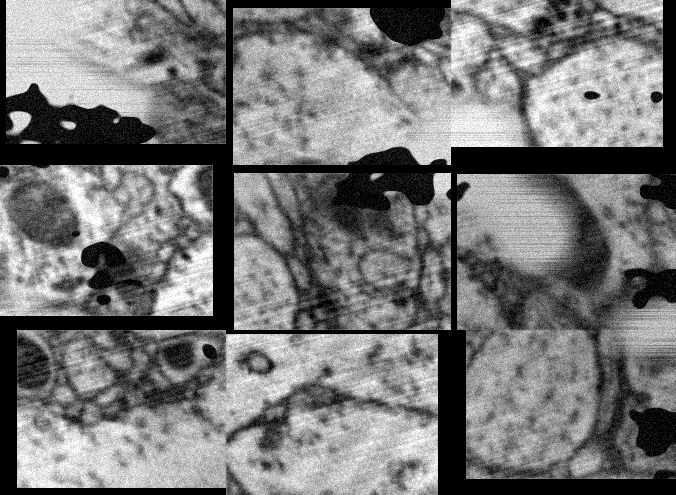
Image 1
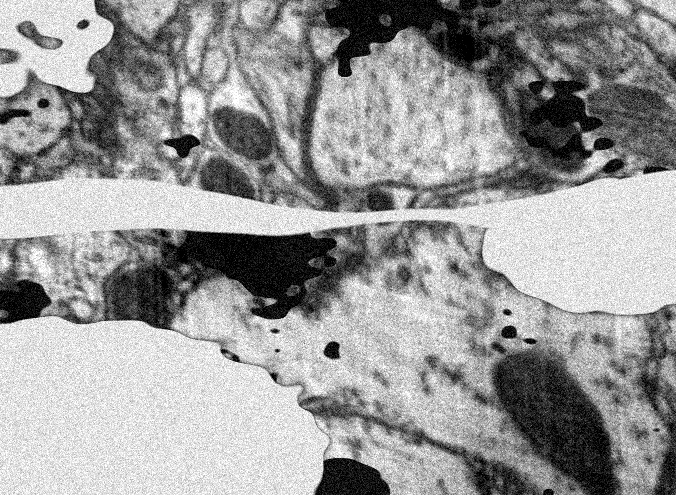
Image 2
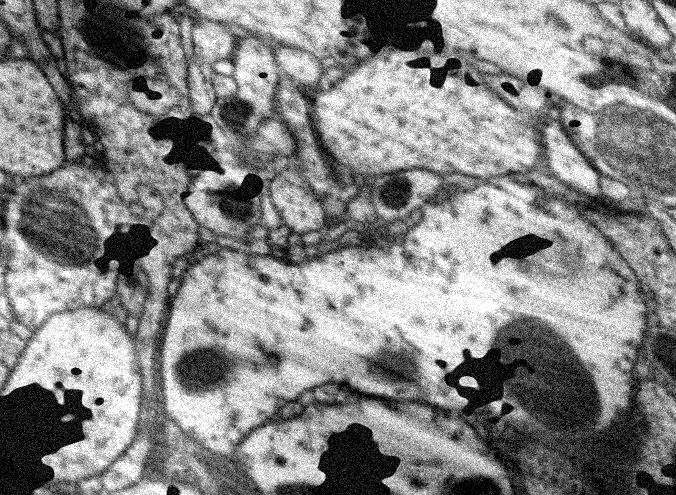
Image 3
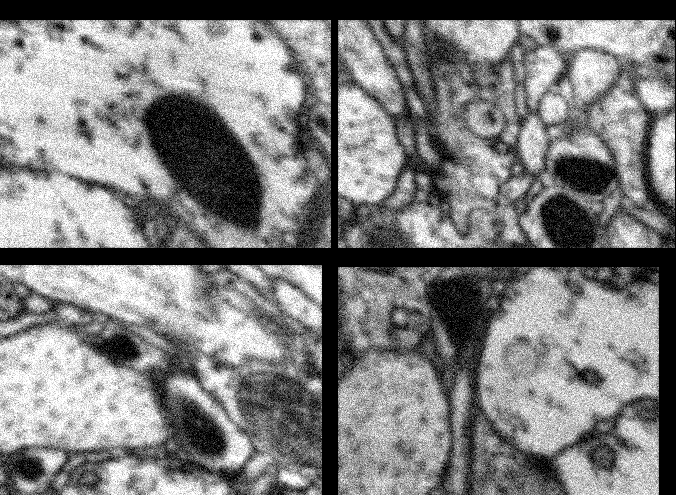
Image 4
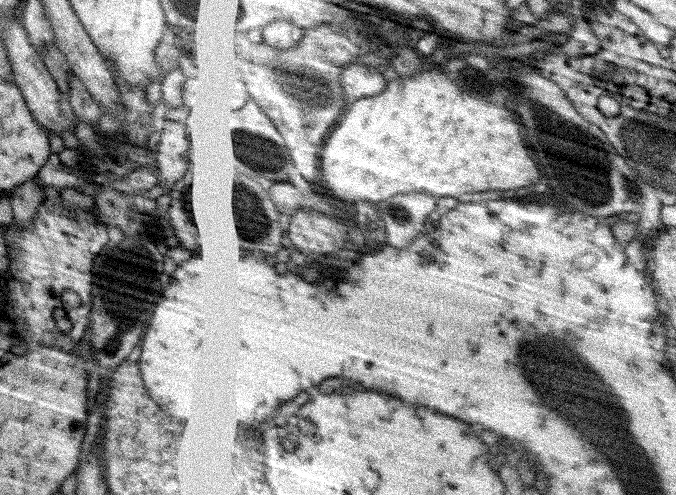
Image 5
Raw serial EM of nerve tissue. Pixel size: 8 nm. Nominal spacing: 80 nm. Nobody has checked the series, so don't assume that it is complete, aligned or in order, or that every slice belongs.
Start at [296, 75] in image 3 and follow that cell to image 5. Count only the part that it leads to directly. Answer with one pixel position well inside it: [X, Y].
[360, 82]

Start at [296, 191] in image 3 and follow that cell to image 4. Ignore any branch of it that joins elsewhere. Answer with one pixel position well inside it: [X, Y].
[632, 243]

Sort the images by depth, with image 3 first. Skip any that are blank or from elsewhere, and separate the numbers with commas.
3, 1, 4, 2, 5

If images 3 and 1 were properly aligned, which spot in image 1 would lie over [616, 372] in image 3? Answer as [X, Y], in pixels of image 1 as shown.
[622, 216]

